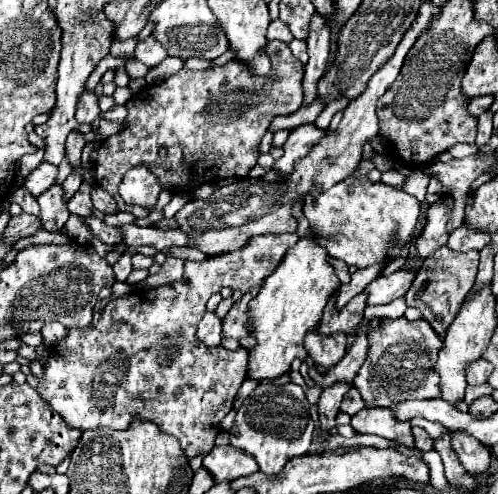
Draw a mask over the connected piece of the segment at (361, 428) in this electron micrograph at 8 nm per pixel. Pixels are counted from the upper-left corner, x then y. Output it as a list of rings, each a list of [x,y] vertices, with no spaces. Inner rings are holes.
[[[365,408],[351,418],[351,426],[357,434],[377,434],[413,446],[411,426],[399,424],[389,408]]]

